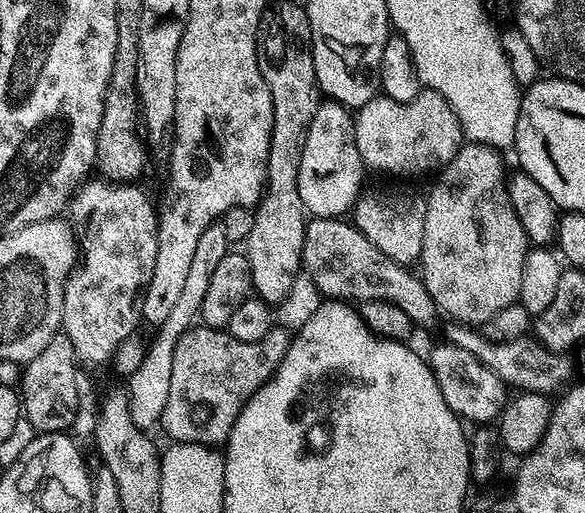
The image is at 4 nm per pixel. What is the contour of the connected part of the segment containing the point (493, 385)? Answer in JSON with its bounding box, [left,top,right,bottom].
[427,342,507,426]

